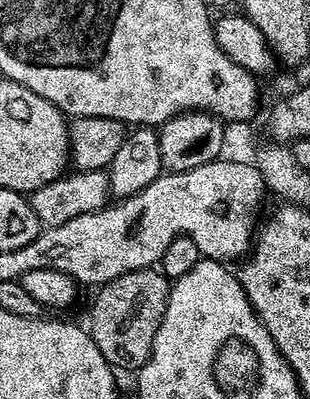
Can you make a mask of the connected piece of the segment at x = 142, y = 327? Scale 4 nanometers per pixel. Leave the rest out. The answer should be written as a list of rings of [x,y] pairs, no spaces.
[[[143,267],[141,271],[122,273],[114,281],[103,284],[92,303],[92,316],[86,322],[94,345],[106,357],[113,368],[133,367],[139,369],[152,355],[154,337],[162,325],[166,313],[170,280],[159,270]]]

